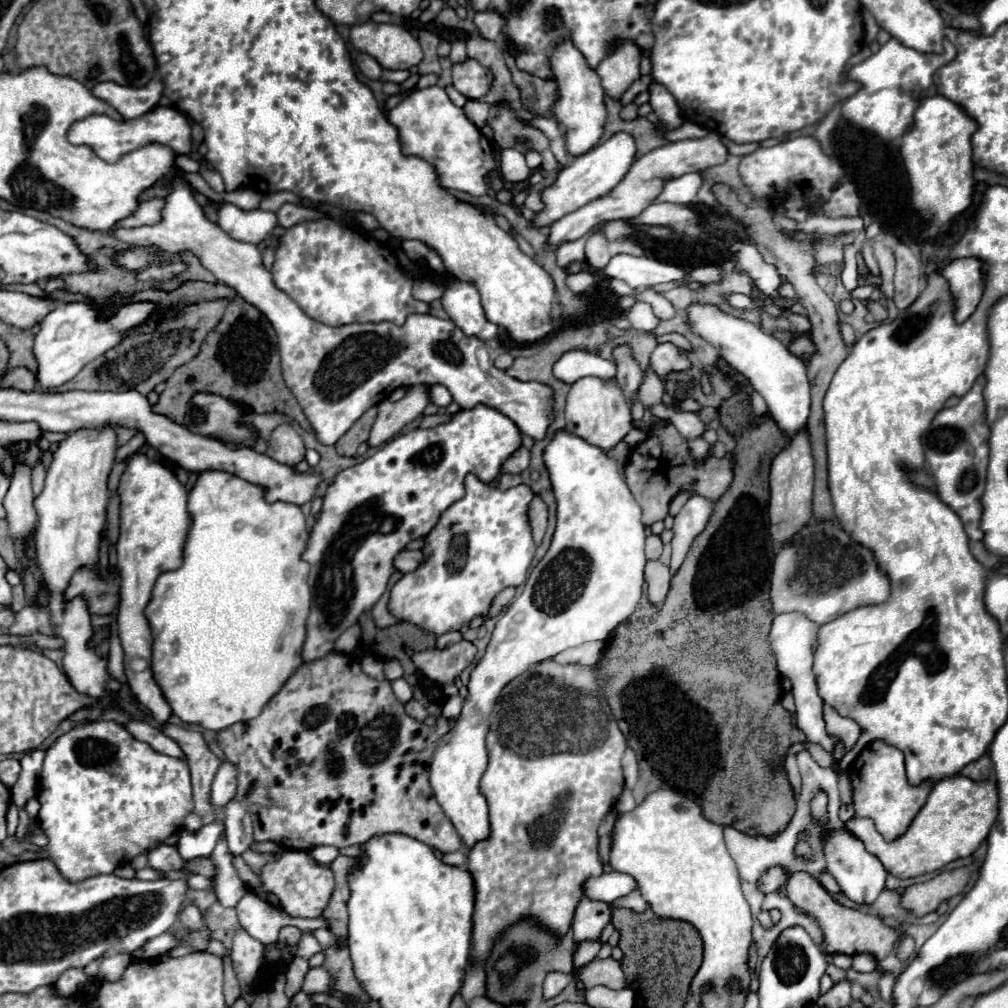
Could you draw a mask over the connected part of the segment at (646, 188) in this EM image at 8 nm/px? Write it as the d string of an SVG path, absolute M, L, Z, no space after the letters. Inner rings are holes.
M709 132L703 138L693 138L693 140L681 140L681 142L671 142L667 146L661 146L643 158L635 160L627 176L605 196L585 204L583 208L577 208L575 212L569 212L561 220L557 220L551 226L549 242L551 244L561 244L561 242L571 242L579 240L585 234L593 232L601 222L607 220L617 220L617 218L627 218L627 216L637 216L647 204L651 204L651 196L659 192L659 176L681 176L683 172L695 172L695 170L707 170L711 166L723 164L729 158L729 150L723 144L721 136L717 132Z

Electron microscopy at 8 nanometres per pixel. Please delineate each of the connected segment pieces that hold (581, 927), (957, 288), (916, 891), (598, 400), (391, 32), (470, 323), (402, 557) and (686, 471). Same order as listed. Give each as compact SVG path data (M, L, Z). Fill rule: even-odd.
M583 898L575 910L573 918L573 944L579 946L585 940L599 940L603 928L611 922L611 906L607 902L597 902Z
M955 258L945 268L935 266L935 270L939 270L939 274L949 282L949 290L955 300L955 322L965 322L977 310L985 290L983 262L979 258Z
M975 866L947 870L927 882L909 886L901 896L901 908L909 910L917 918L921 918L929 912L935 912L941 902L957 896L965 888L973 868Z
M585 376L571 386L565 406L565 422L567 422L565 426L567 432L587 440L589 444L601 450L615 448L633 430L631 410L627 406L621 388L615 384L615 380L603 382L601 378L593 378L593 376Z
M369 20L351 26L351 44L389 70L409 70L423 58L417 38L397 24L377 24Z
M455 280L453 284L445 286L445 294L441 298L445 312L451 320L467 334L479 340L493 340L497 336L497 326L485 318L479 292L473 284Z
M405 550L395 558L395 566L401 572L413 572L421 564L425 564L425 560L427 560L427 554L423 550Z
M667 426L653 430L639 448L631 450L631 464L627 464L625 480L643 510L643 524L653 524L655 520L667 516L671 498L683 488L689 488L695 494L715 502L731 484L731 454L727 454L723 460L713 456L707 462L693 460L687 448L687 440L675 430L675 426Z

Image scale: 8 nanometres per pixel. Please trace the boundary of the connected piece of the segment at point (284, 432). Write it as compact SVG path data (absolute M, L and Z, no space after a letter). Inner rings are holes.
M283 424L275 428L267 446L267 456L285 466L297 466L301 460L305 460L305 444L289 424Z

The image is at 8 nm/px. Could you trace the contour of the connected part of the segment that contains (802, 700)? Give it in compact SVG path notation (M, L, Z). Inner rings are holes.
M789 612L789 614L779 614L773 620L773 628L769 634L769 642L773 648L773 654L777 658L777 670L783 678L789 678L793 688L793 700L795 700L795 716L797 716L797 728L805 734L805 742L821 746L825 752L833 756L835 746L839 742L837 736L829 734L825 730L825 720L823 720L823 698L819 696L817 688L817 676L813 672L813 640L817 638L819 626L811 620L807 620L799 612Z

